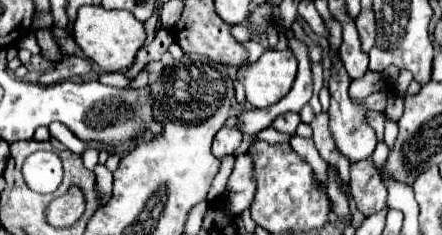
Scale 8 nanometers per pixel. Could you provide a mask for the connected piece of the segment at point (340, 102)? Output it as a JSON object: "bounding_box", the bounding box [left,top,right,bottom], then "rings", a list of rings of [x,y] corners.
{"bounding_box":[329,54,387,162],"rings":[[[331,54],[331,60],[333,60],[333,70],[331,70],[331,80],[329,80],[329,92],[331,92],[331,108],[329,108],[329,130],[331,130],[331,136],[335,140],[335,146],[337,150],[351,162],[361,162],[361,160],[367,160],[375,146],[377,146],[377,138],[375,138],[375,132],[373,128],[369,128],[363,120],[363,108],[385,108],[385,102],[387,102],[387,96],[385,94],[371,94],[367,96],[367,100],[357,106],[351,102],[347,90],[349,90],[349,84],[351,84],[351,78],[347,76],[343,64],[339,64],[339,56]]]}

